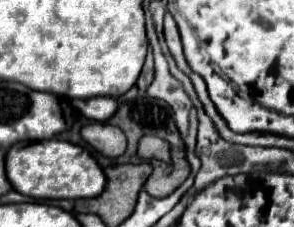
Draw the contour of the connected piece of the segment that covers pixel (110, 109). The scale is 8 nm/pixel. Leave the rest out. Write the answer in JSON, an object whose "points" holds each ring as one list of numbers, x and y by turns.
{"points":[[91,97,91,99,73,99,73,107,91,121,107,121,117,111,117,99,113,97]]}

